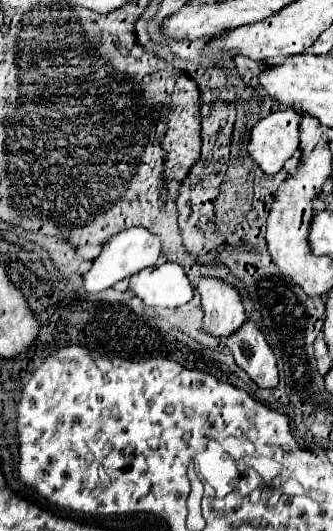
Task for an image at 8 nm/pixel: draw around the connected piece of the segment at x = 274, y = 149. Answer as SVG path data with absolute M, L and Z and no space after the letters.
M281 109L267 115L253 127L249 155L253 161L257 161L263 173L279 173L283 163L297 151L299 123L301 113L295 109Z

